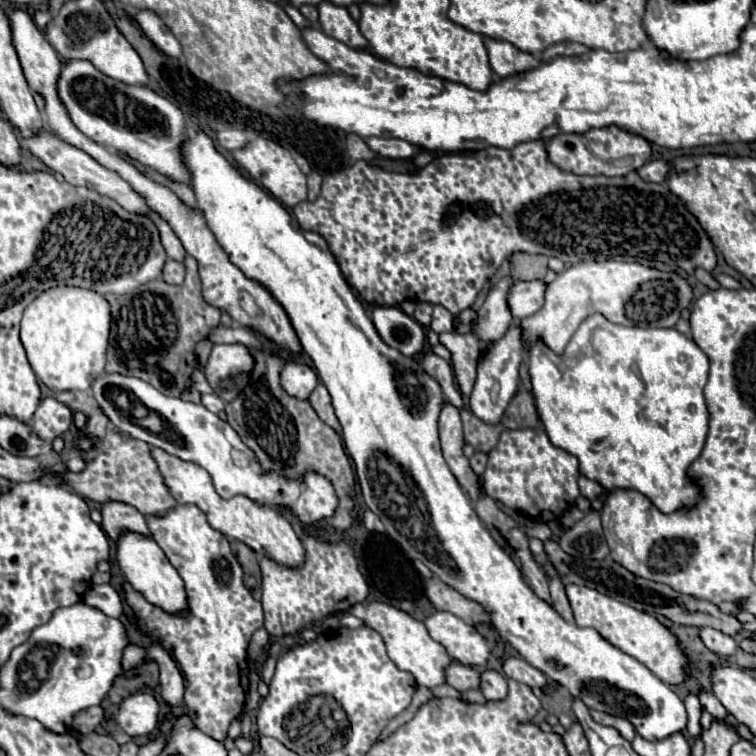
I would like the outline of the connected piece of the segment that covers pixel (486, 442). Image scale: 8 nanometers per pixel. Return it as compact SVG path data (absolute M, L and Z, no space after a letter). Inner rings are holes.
M462 409L462 423L464 423L464 455L470 457L474 451L484 451L488 453L500 437L500 431L506 429L506 419L498 425L488 425L482 423L470 409Z

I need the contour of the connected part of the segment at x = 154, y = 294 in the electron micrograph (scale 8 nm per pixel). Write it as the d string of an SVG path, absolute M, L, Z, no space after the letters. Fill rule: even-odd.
M186 257L186 263L186 281L182 285L170 285L162 279L154 279L126 295L106 295L106 301L112 309L112 345L108 345L106 371L144 379L168 397L180 397L180 393L188 387L190 375L196 365L194 345L204 339L210 329L220 325L220 311L202 299L196 261L192 257Z

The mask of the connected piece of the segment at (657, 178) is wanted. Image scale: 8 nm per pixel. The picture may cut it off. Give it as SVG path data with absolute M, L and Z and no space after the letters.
M648 161L638 169L638 175L652 183L662 183L666 179L666 173L670 171L670 165L666 161Z

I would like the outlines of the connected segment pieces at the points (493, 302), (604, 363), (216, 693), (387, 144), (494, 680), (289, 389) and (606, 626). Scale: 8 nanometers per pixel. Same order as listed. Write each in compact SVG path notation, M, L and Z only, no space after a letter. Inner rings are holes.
M510 275L502 277L490 289L484 305L478 309L474 333L486 343L494 341L496 337L500 339L512 323L512 313L510 313L510 307L508 307L508 293L510 293L512 285L514 285L514 279Z
M594 313L582 321L562 355L550 351L542 339L528 343L526 363L536 409L548 439L578 457L584 477L598 481L606 489L636 489L662 513L688 509L698 503L700 489L686 477L686 469L702 453L708 435L704 385L710 365L692 339L672 327L624 327Z
M176 505L170 511L166 511L166 515L162 515L162 517L146 515L144 519L148 523L148 529L150 529L154 541L160 543L160 547L164 549L168 561L174 565L174 569L178 571L178 575L184 581L188 613L186 615L170 615L170 613L154 607L138 591L134 591L134 587L130 587L128 581L122 583L126 603L130 605L134 617L136 617L136 627L142 631L142 635L146 635L150 639L156 639L164 649L174 651L172 657L178 663L178 667L180 667L180 671L184 673L184 679L186 679L184 703L186 703L186 709L190 713L194 713L192 715L194 725L202 733L210 735L212 739L224 741L226 735L228 735L230 723L242 713L246 695L248 695L246 649L248 649L248 641L250 641L252 633L256 629L260 629L262 623L264 623L262 605L260 605L260 601L256 601L250 595L250 589L244 585L244 571L242 571L238 559L234 557L228 539L220 531L216 531L208 525L206 515L198 507L194 507L194 505Z
M370 137L366 139L366 145L380 153L382 157L388 157L388 159L410 159L414 157L420 149L408 141L402 141L402 139L382 139L382 137Z
M482 669L480 671L482 675L482 683L480 683L480 691L484 693L486 699L504 699L506 693L508 693L508 683L506 679L494 671L494 669Z
M290 361L282 367L280 383L288 395L294 395L296 399L308 399L310 391L314 391L314 387L318 385L318 377L308 365Z
M566 585L566 595L574 611L574 619L578 627L592 627L596 629L604 639L608 639L614 647L622 649L624 653L638 659L642 665L646 665L652 673L656 673L664 683L676 685L682 683L686 673L686 655L680 651L676 637L652 615L638 611L626 603L620 603L616 599L610 599L590 587L578 587L578 585Z

